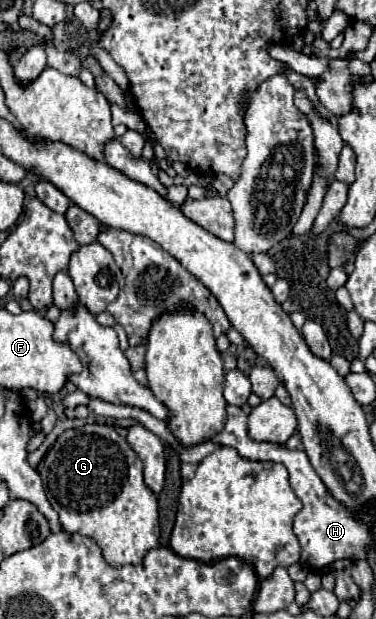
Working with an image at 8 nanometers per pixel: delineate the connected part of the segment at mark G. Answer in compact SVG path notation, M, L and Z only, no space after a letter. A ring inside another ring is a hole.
M83 425L77 429L67 429L59 435L55 445L45 455L39 473L45 483L45 493L51 507L59 513L63 531L79 533L95 539L101 547L105 561L111 567L137 565L143 561L145 553L159 545L159 507L157 497L143 481L143 463L139 455L129 447L125 437L121 437L109 425Z

